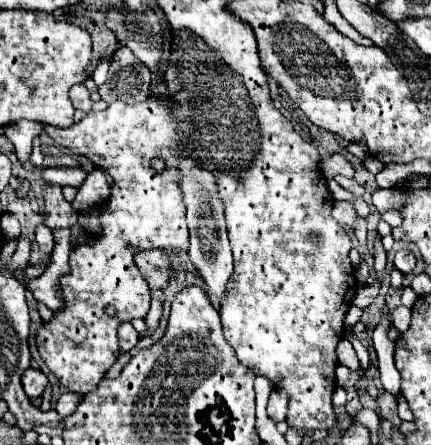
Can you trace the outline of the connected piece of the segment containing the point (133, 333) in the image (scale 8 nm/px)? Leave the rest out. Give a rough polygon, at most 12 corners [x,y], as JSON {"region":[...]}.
{"region":[[125,322],[118,328],[121,352],[130,351],[137,344],[139,334]]}

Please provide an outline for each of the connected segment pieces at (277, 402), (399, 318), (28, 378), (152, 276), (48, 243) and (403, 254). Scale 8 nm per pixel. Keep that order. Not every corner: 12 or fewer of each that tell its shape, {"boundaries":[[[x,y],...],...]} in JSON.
{"boundaries":[[[277,394],[269,396],[267,414],[273,422],[285,420],[287,396]],[[397,306],[391,322],[399,334],[409,330],[411,308]],[[27,368],[23,388],[29,398],[45,392],[49,380],[41,370]],[[139,250],[135,264],[149,288],[167,286],[163,250]],[[45,224],[35,228],[35,240],[43,254],[51,254],[55,246],[53,230]],[[399,248],[393,268],[409,274],[415,268],[415,256],[409,248]]]}

